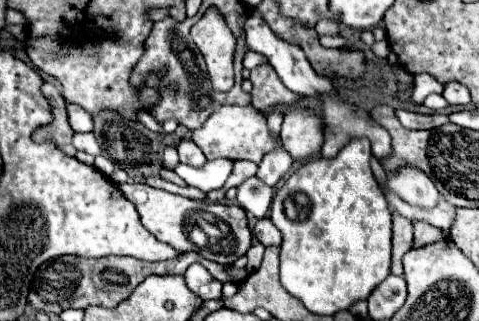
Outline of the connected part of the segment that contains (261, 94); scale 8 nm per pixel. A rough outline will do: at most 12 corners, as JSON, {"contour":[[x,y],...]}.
{"contour":[[270,64],[254,68],[252,106],[268,114],[296,106],[302,96],[286,90]]}

